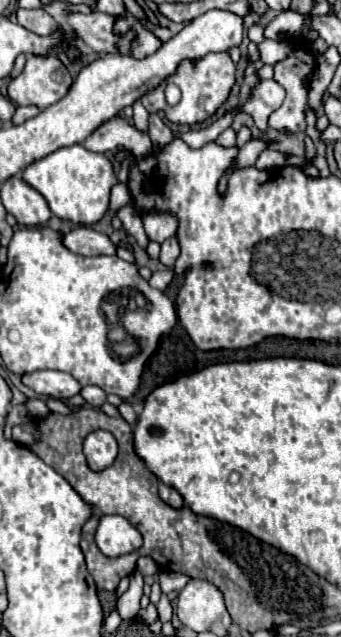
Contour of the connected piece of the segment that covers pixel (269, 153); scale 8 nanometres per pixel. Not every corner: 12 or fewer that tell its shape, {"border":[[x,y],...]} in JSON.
{"border":[[264,150],[258,160],[258,170],[272,170],[286,164],[286,154]]}

